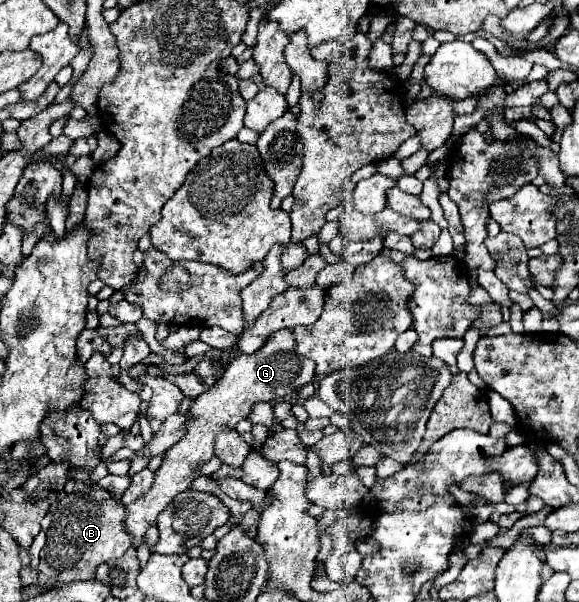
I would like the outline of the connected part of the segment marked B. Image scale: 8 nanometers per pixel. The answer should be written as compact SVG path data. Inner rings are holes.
M94 484L88 494L64 494L54 506L54 518L48 528L46 546L40 552L40 586L48 586L56 582L64 586L74 580L94 578L96 566L100 562L108 562L112 558L120 558L130 546L132 538L128 538L128 530L124 530L124 510L114 494L106 488Z

